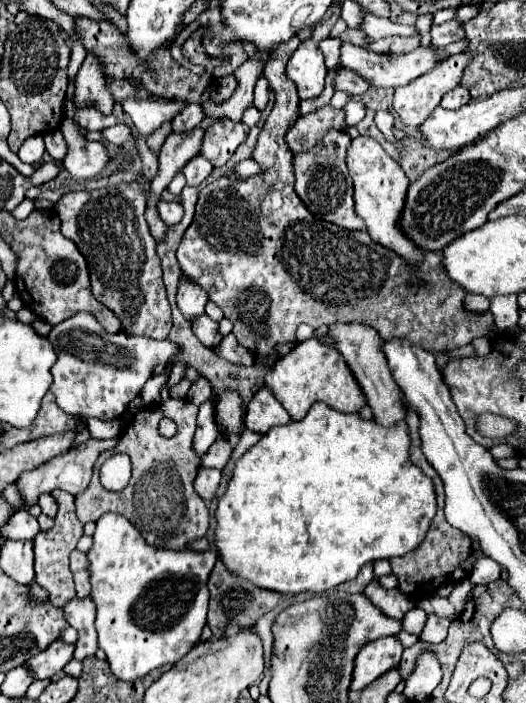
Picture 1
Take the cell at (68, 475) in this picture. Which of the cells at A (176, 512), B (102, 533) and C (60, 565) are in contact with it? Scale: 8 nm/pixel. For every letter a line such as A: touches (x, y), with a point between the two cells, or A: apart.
A: touches (93, 465)
B: apart
C: touches (64, 491)

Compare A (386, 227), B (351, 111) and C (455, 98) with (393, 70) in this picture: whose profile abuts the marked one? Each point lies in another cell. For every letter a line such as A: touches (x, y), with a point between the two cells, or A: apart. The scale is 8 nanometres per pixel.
A: apart
B: apart
C: apart

